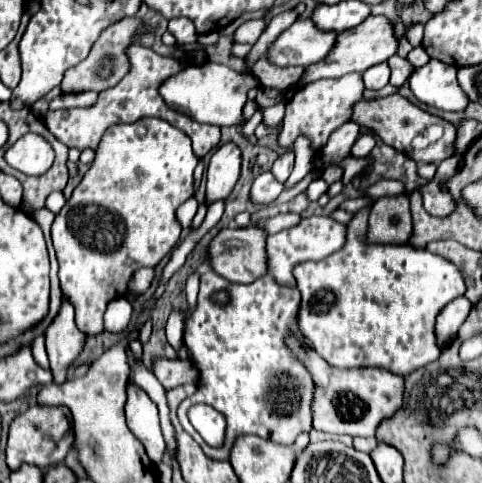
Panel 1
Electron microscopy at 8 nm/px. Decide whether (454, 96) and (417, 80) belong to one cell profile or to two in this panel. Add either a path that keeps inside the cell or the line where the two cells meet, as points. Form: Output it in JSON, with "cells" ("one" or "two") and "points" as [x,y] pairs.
{"cells":"one","points":[[436,91]]}

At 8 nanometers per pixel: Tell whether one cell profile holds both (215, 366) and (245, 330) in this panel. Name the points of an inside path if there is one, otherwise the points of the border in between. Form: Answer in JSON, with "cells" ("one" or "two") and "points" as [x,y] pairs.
{"cells":"one","points":[[237,356]]}

